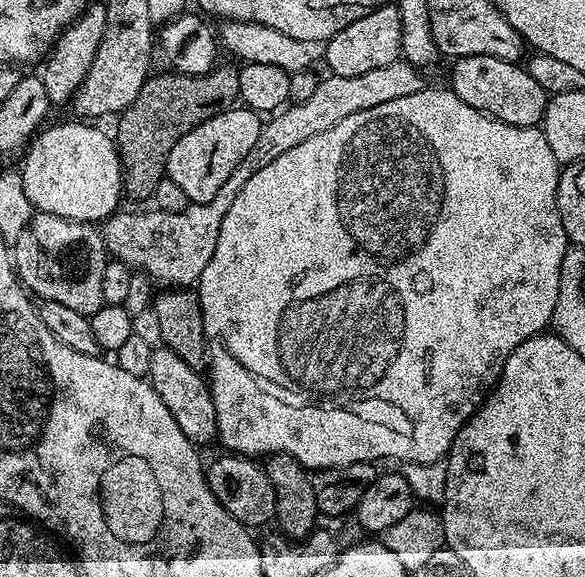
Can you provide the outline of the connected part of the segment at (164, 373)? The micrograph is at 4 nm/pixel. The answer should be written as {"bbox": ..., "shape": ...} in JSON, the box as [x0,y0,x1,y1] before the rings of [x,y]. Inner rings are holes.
{"bbox":[148,347,217,447],"shape":[[[158,347],[158,350],[150,357],[148,380],[160,395],[164,407],[172,411],[172,419],[176,419],[180,431],[184,431],[184,435],[188,435],[188,439],[194,442],[195,446],[203,447],[202,445],[208,444],[210,440],[213,442],[217,438],[216,407],[212,403],[207,378],[199,370],[184,363],[184,359],[176,355],[176,351]]]}

